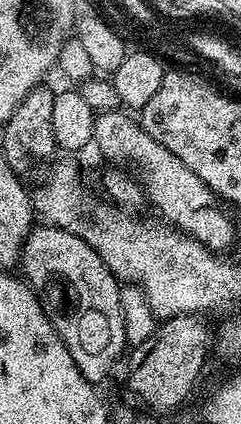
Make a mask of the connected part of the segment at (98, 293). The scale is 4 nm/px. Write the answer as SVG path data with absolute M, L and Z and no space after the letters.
M48 223L38 224L29 233L21 252L20 266L24 269L24 280L30 289L37 294L43 311L49 317L49 322L57 328L57 333L63 339L67 351L71 351L71 359L75 359L75 367L85 378L94 383L105 381L113 373L117 360L126 352L127 344L124 333L123 308L120 307L120 291L122 286L113 274L99 259L82 237L76 237L67 229L59 229Z

